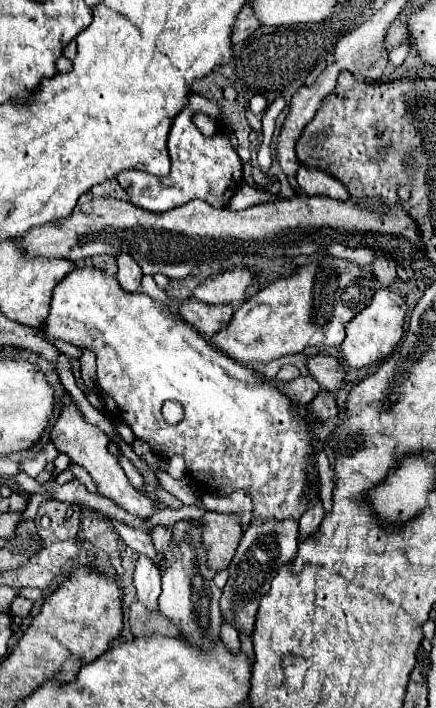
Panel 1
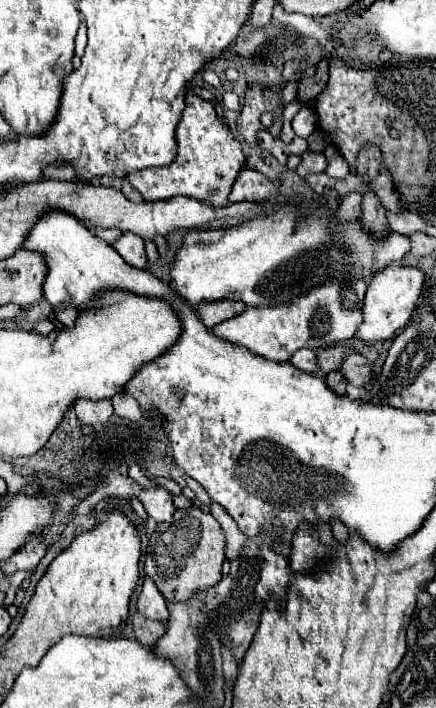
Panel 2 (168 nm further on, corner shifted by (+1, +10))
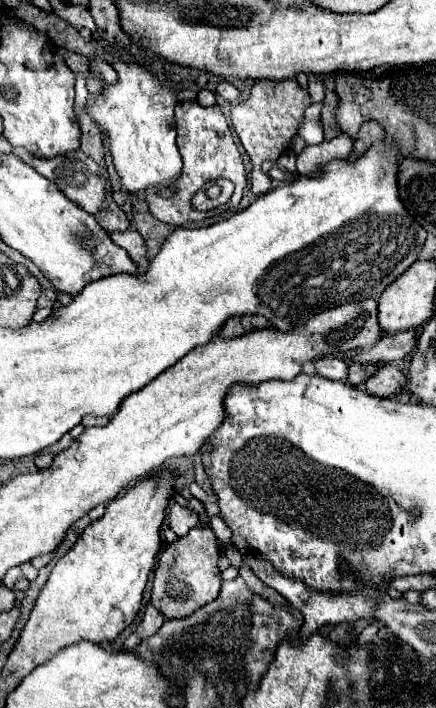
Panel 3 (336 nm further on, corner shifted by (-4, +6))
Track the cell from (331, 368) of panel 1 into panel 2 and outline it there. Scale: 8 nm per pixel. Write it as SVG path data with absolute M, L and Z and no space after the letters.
M348 352L344 356L344 360L340 364L340 372L354 386L364 386L372 376L372 368L370 368L368 360L356 352Z

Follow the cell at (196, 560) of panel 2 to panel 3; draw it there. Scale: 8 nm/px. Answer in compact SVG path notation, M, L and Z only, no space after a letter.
M205 526L193 528L185 538L167 544L157 560L151 604L155 604L159 612L163 612L163 618L185 618L197 608L213 602L221 590L221 572L217 560L217 538L213 530Z

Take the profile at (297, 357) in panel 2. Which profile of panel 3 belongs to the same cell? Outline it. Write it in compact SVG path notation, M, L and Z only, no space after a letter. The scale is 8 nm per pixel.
M323 356L319 360L313 362L319 370L321 376L331 378L331 380L343 380L347 382L347 362L341 358L333 358L333 356Z

